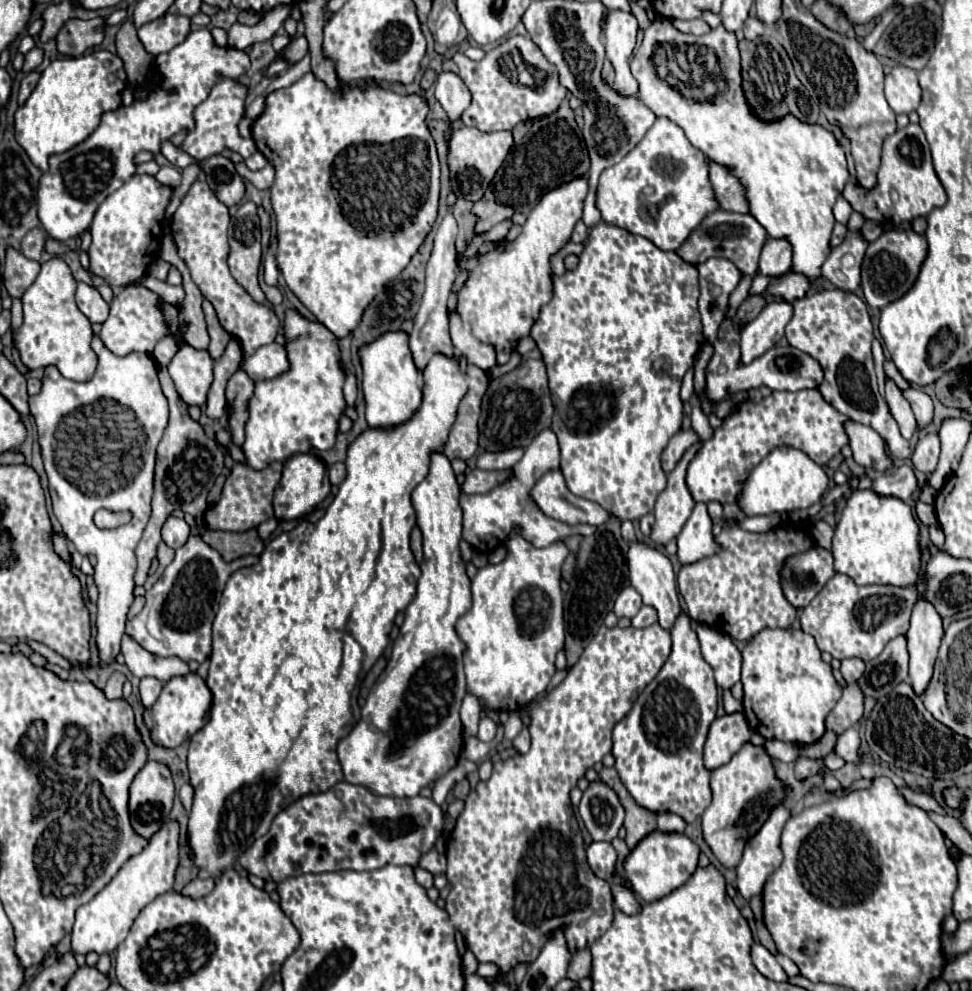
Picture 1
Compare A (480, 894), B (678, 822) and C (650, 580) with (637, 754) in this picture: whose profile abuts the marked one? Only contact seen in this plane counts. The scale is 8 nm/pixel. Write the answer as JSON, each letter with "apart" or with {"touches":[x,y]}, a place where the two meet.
{"A":{"touches":[642,691]},"B":{"touches":[676,814]},"C":{"touches":[675,618]}}

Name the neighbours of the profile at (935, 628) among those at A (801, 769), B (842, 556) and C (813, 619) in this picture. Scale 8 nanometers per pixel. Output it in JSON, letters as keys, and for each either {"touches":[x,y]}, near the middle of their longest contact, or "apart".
{"A":"apart","B":{"touches":[918,566]},"C":{"touches":[911,610]}}

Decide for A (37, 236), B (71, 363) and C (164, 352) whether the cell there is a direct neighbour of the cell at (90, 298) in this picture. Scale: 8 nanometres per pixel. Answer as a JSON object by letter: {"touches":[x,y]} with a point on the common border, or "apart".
{"A":"apart","B":{"touches":[80,309]},"C":"apart"}

